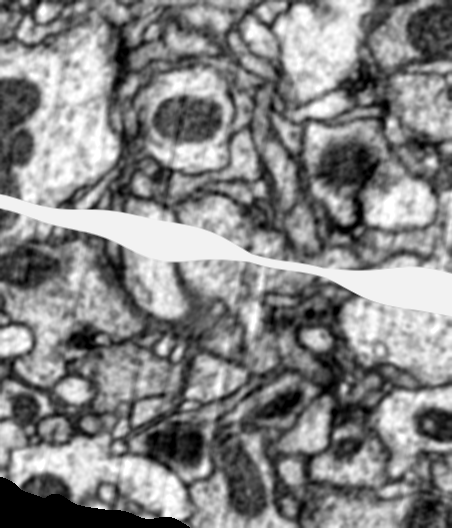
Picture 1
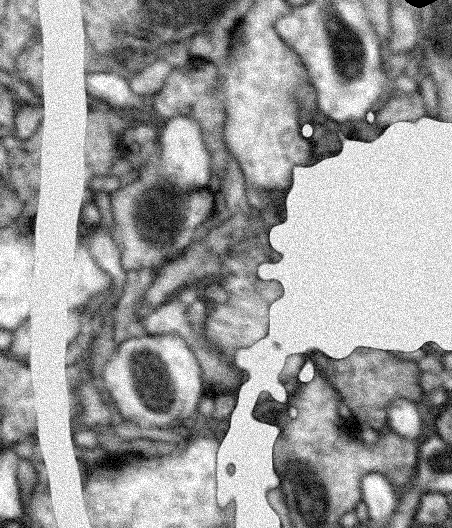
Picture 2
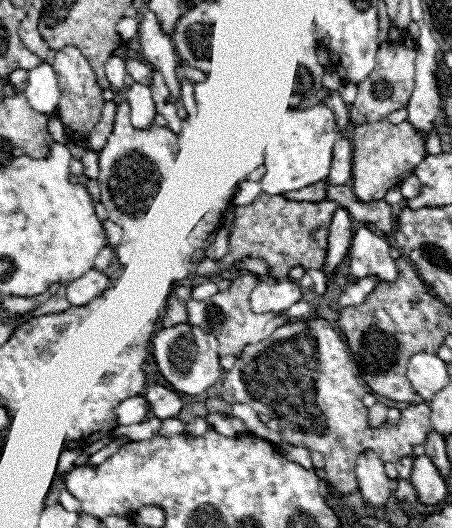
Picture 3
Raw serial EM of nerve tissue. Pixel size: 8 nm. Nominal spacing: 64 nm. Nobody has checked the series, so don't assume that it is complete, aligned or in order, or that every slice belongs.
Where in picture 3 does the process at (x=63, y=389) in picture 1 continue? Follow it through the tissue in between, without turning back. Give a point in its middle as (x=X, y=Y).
(x=427, y=373)

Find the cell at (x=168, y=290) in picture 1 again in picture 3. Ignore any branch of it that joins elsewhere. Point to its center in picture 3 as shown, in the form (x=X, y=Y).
(x=339, y=243)

